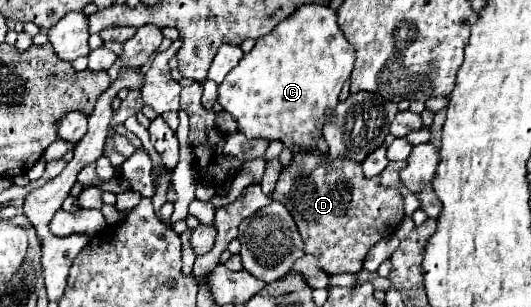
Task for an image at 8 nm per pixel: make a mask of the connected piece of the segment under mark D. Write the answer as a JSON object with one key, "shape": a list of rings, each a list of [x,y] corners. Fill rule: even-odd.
{"shape":[[[320,150],[296,152],[292,156],[292,162],[284,166],[280,172],[276,188],[272,192],[272,200],[278,200],[288,208],[304,240],[306,254],[314,254],[322,270],[326,270],[332,276],[342,272],[360,272],[368,250],[382,238],[394,234],[404,218],[404,196],[398,190],[400,170],[404,166],[406,162],[388,162],[388,166],[378,176],[366,178],[362,174],[362,164],[352,162],[348,158],[330,160],[328,154]]]}

